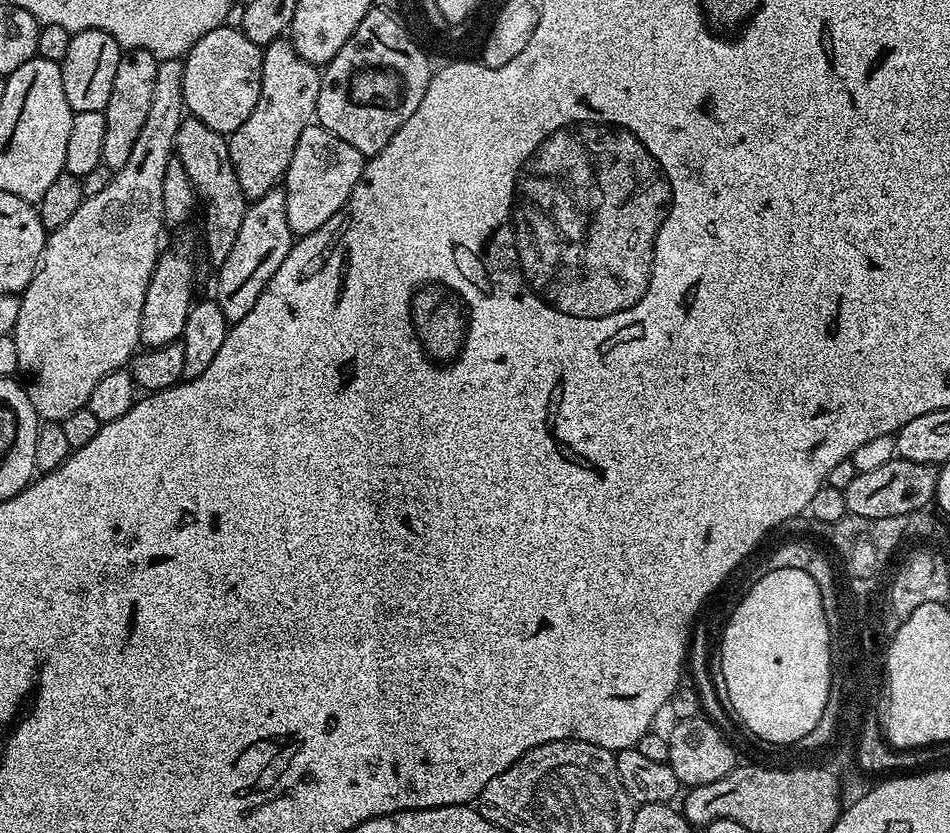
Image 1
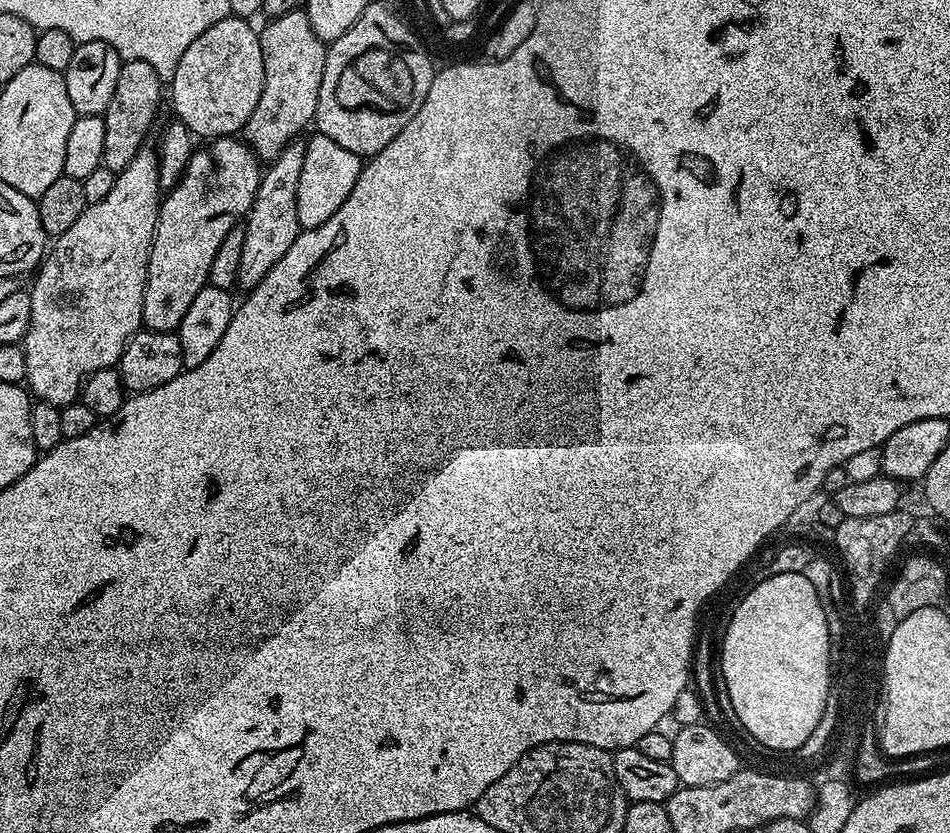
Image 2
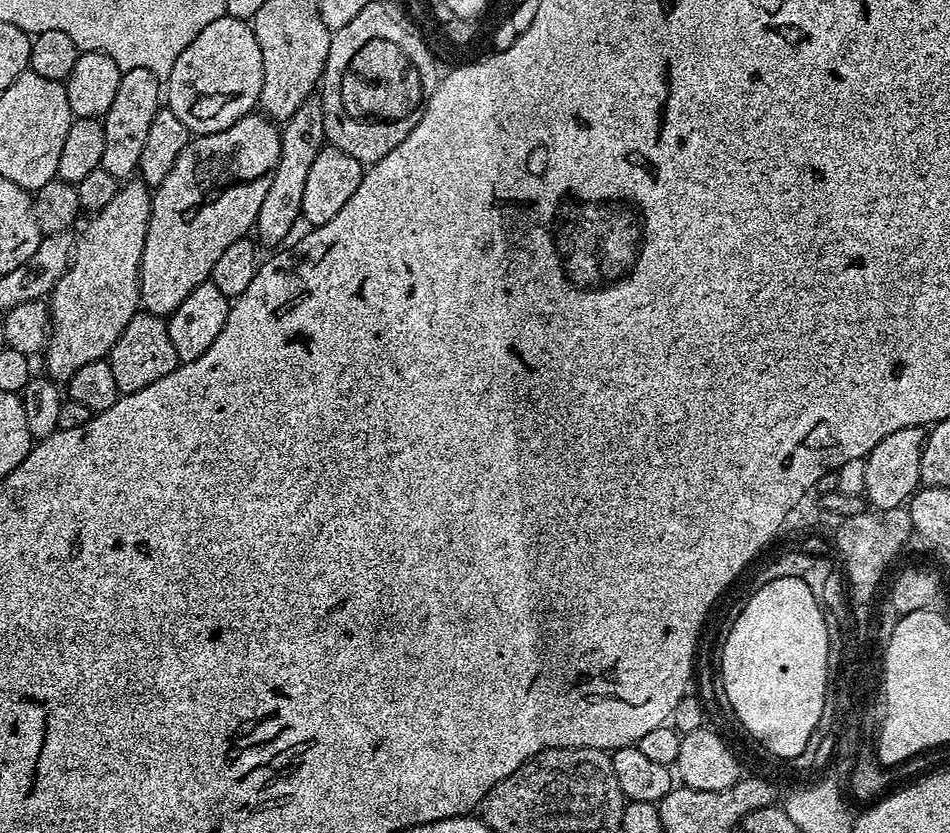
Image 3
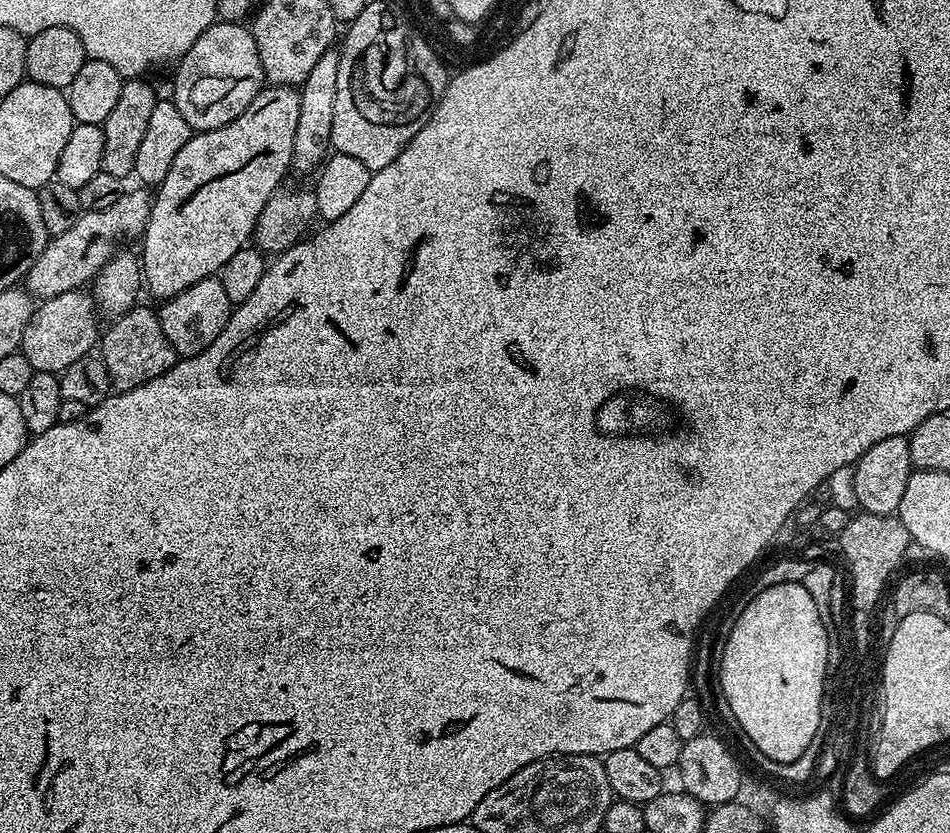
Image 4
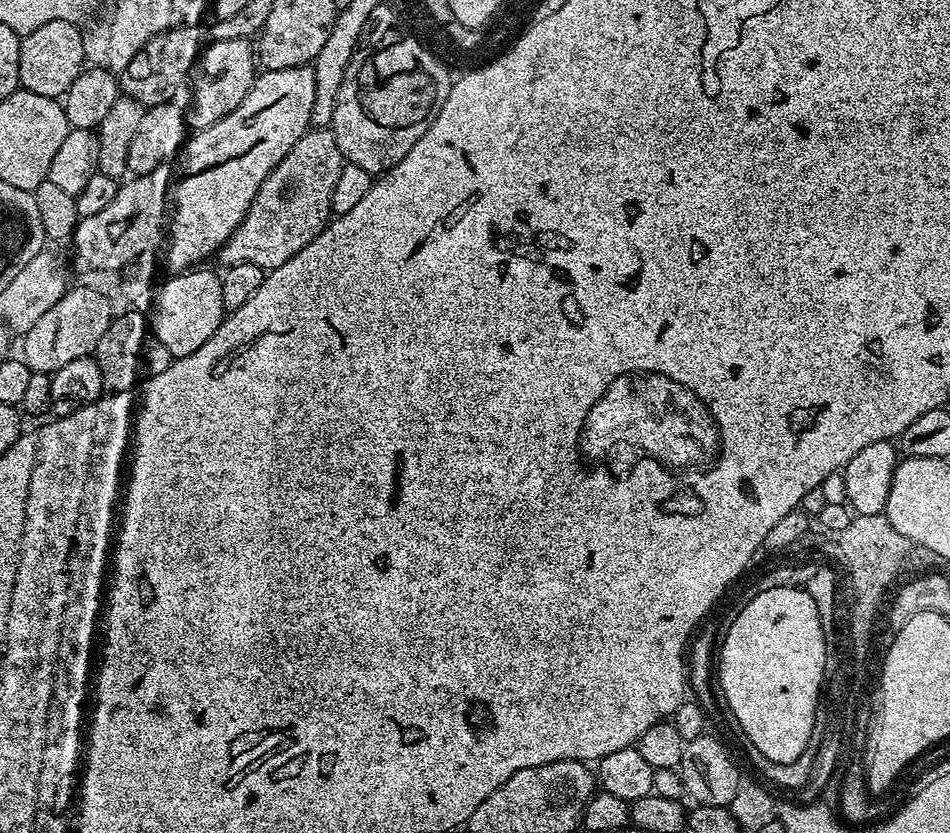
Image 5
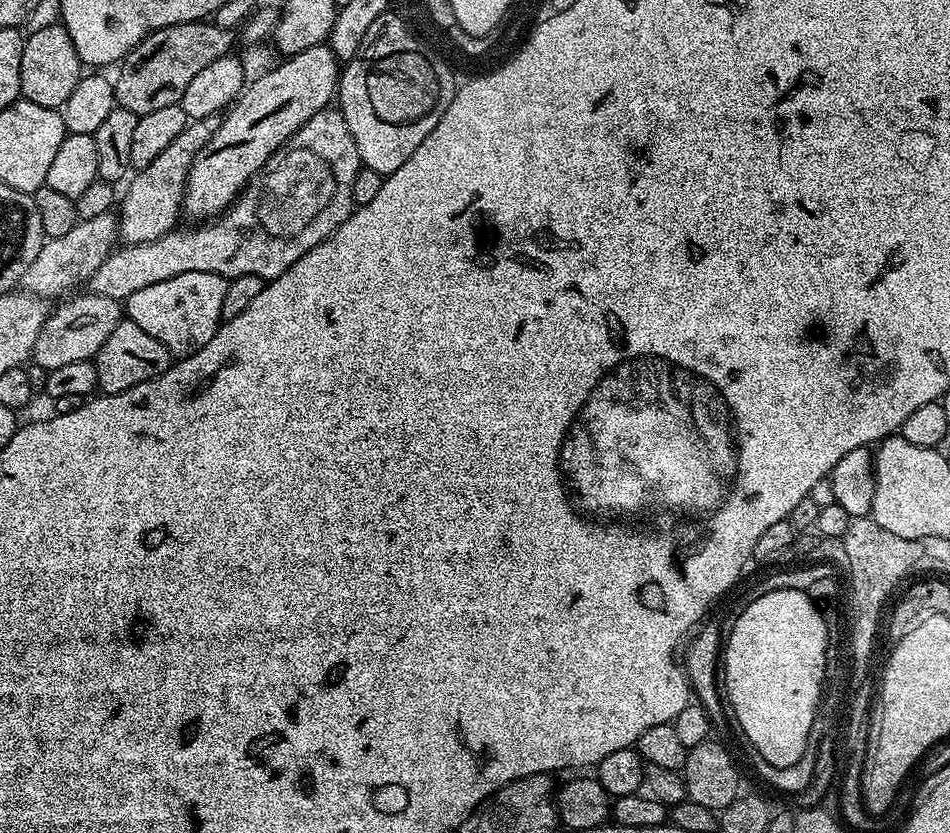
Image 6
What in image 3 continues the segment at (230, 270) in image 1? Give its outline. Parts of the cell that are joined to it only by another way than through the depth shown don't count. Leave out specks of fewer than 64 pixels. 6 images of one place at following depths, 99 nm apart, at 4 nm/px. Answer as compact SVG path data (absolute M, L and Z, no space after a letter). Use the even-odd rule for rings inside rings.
M314 94L290 119L283 121L280 128L282 154L278 158L278 170L274 174L274 182L270 182L270 190L262 201L262 210L258 210L258 218L254 229L259 243L271 250L281 247L280 244L292 232L296 220L301 219L302 194L306 191L306 178L314 163L314 158L326 146L326 118L324 117L324 102L319 95Z

